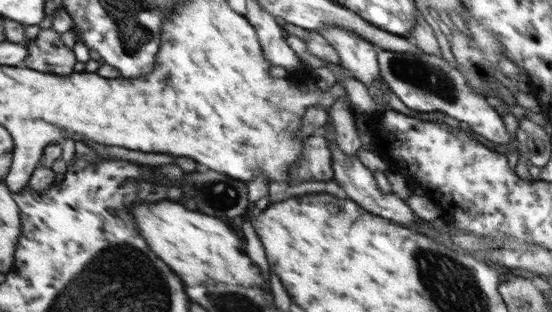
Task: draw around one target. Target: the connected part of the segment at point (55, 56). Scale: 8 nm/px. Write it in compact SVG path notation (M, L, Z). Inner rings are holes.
M52 27L42 29L36 39L27 43L31 54L24 66L46 73L71 75L79 62L75 52L63 42L61 33Z

